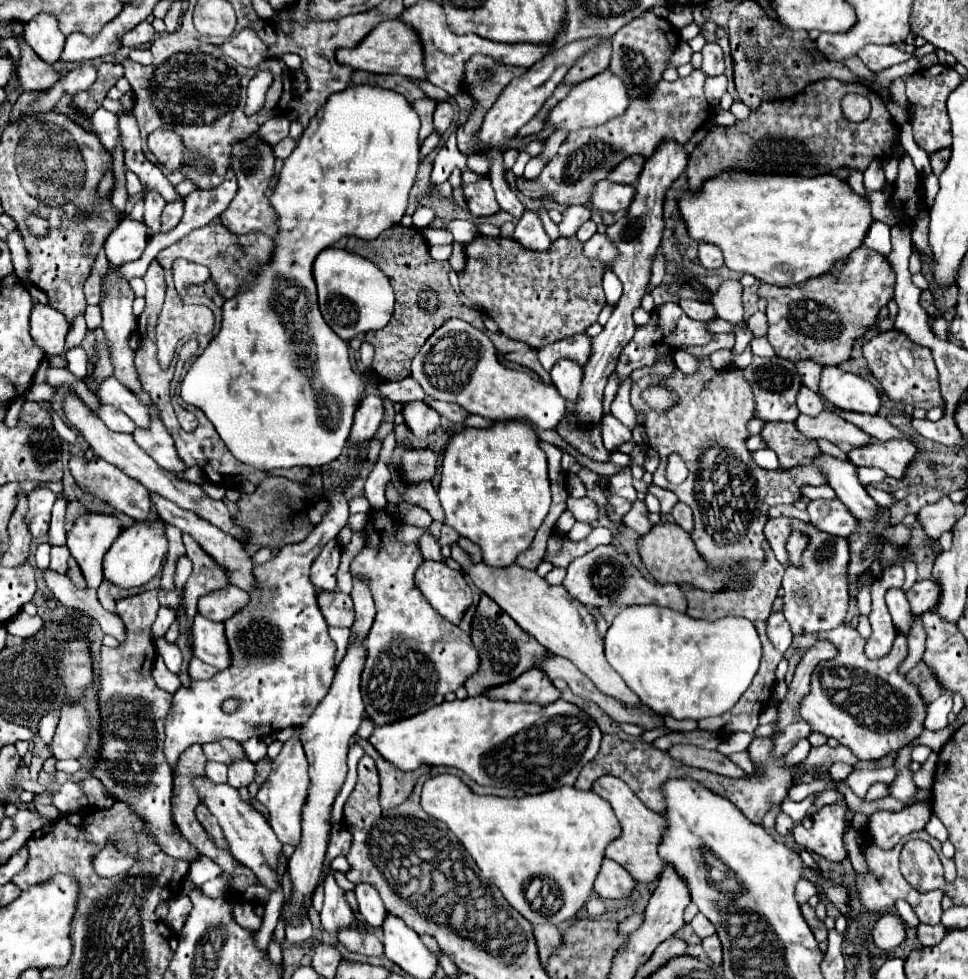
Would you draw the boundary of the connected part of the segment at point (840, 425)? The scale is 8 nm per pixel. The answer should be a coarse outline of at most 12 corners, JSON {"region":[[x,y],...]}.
{"region":[[824,410],[800,414],[796,428],[810,438],[828,438],[842,452],[870,444],[858,426]]}

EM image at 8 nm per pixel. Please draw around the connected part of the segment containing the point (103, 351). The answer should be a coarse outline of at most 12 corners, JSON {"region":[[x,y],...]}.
{"region":[[96,332],[98,368],[96,382],[114,376],[108,340]]}

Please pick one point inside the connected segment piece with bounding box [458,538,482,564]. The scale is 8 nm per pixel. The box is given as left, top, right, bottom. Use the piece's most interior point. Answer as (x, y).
(470, 548)

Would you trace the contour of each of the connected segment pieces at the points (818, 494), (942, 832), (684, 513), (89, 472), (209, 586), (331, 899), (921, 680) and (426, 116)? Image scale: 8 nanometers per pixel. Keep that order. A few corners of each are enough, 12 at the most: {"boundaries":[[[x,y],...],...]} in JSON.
{"boundaries":[[[826,484],[806,486],[804,496],[834,498],[834,490]],[[936,816],[930,818],[926,832],[938,842],[948,840],[944,824]],[[678,502],[670,514],[680,528],[694,526],[690,506]],[[99,457],[68,460],[76,484],[134,520],[150,492]],[[182,534],[194,570],[184,590],[188,648],[198,598],[230,584],[224,568]],[[334,872],[324,880],[322,928],[336,936],[338,928],[366,930],[350,910],[346,892]],[[924,662],[906,674],[918,684],[926,702],[944,692],[934,672]],[[416,100],[412,106],[422,122],[418,140],[426,140],[432,128],[434,100]]]}

